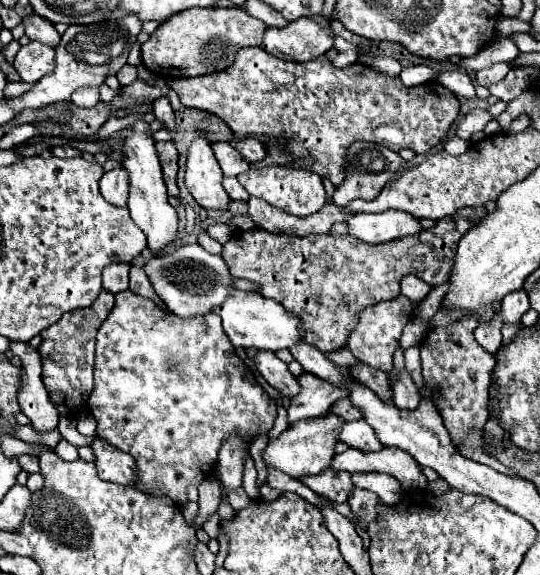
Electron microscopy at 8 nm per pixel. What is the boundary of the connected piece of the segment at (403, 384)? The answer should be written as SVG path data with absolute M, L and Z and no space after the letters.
M406 371L400 373L398 379L390 379L392 383L392 391L394 391L394 405L402 407L402 409L416 409L420 403L420 395L418 395L418 387L414 385L414 381L410 379L410 375Z

